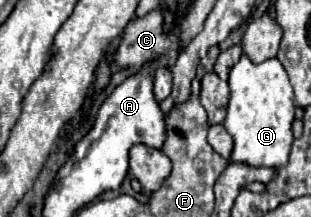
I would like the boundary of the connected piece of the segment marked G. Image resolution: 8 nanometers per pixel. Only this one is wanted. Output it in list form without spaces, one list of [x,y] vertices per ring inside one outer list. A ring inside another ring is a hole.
[[[246,56],[230,70],[230,104],[224,128],[234,138],[232,162],[248,164],[254,168],[288,164],[288,152],[292,146],[292,120],[294,120],[294,92],[288,82],[288,74],[282,64],[272,58],[262,64],[252,64]]]

